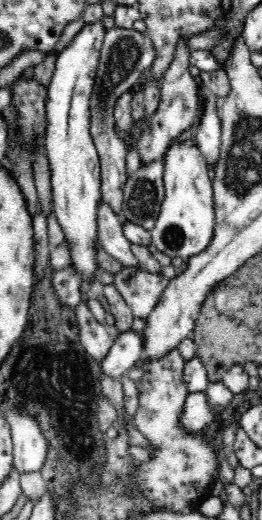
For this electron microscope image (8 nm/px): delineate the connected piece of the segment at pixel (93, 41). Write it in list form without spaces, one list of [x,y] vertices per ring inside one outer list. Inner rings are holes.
[[[101,19],[95,22],[85,22],[68,45],[57,53],[55,69],[51,82],[47,87],[47,99],[44,103],[45,153],[48,157],[50,169],[55,215],[63,229],[65,238],[69,240],[69,244],[72,246],[74,269],[79,270],[81,274],[85,274],[83,281],[86,280],[93,284],[93,271],[99,268],[97,266],[97,250],[99,247],[96,241],[97,207],[99,207],[99,199],[102,198],[102,191],[100,159],[90,134],[89,104],[104,37],[107,32],[108,30]]]

